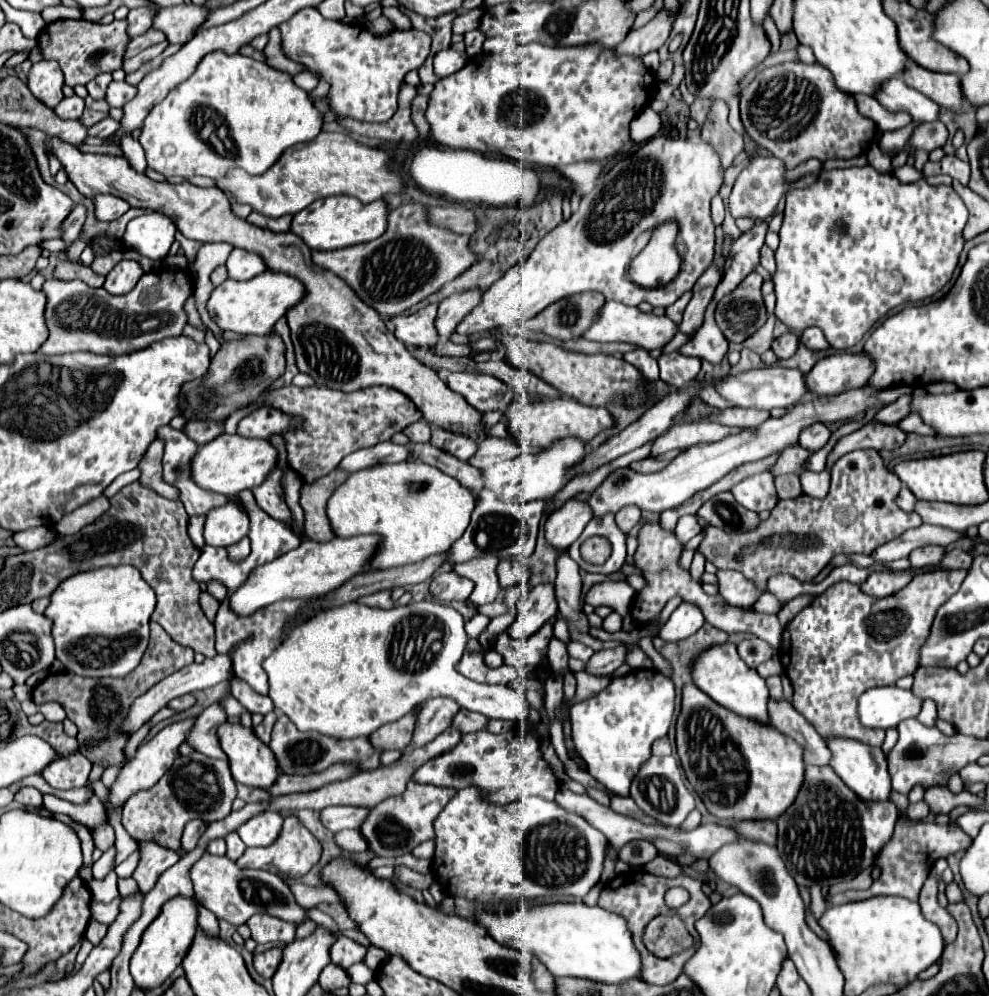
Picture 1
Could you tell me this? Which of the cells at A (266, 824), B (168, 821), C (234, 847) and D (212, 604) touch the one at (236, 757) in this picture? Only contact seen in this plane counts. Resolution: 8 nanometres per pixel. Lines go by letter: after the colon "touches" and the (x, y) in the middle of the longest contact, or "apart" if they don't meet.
A: apart
B: touches (230, 771)
C: apart
D: apart

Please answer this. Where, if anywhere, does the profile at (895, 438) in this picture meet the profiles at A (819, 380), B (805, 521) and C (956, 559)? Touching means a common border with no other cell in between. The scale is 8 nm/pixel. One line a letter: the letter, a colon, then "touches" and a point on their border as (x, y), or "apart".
A: apart
B: touches (854, 450)
C: apart

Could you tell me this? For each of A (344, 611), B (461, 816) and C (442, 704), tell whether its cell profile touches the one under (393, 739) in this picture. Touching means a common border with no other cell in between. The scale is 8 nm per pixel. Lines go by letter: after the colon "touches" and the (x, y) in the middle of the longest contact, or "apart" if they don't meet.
A: touches (390, 722)
B: apart
C: touches (415, 727)

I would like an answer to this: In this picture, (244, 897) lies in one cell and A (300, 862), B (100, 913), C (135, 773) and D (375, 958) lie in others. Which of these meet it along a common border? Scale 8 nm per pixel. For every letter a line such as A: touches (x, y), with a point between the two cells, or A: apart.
A: touches (262, 870)
B: apart
C: apart
D: apart

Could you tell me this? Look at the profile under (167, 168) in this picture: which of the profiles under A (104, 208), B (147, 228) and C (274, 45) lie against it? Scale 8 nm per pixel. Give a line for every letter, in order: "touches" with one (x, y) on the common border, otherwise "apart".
A: apart
B: apart
C: touches (277, 69)

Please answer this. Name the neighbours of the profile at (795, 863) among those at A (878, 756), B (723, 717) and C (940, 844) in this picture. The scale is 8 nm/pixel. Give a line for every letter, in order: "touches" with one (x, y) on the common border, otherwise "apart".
A: touches (853, 790)
B: touches (796, 795)
C: touches (885, 842)

